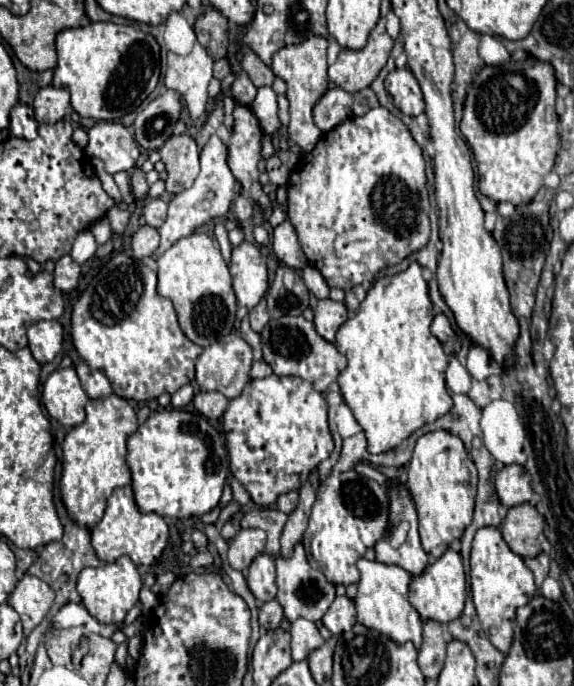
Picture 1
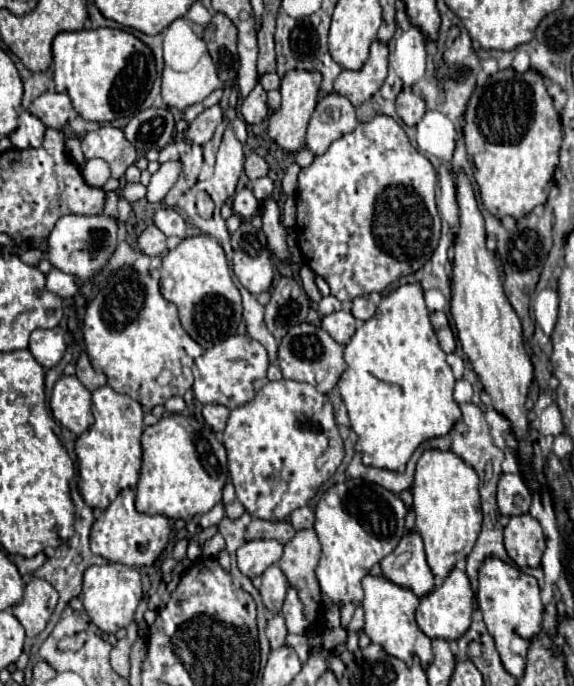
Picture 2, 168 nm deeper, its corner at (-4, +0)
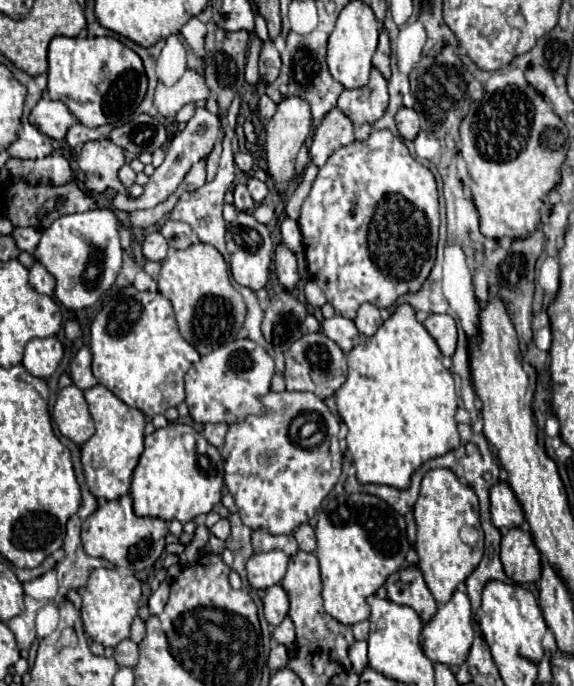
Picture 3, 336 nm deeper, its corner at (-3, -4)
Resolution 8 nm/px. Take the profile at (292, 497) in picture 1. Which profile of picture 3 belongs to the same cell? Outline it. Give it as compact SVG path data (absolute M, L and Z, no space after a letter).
M308 523L300 525L294 531L294 537L296 537L296 541L298 541L302 551L306 551L306 553L314 553L316 551L316 535L314 535L314 529Z

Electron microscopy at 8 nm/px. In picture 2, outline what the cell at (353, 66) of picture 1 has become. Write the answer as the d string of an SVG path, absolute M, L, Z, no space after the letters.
M375 39L371 43L371 55L365 61L365 65L359 71L343 69L335 79L335 91L347 97L355 107L359 107L363 101L373 97L377 89L383 85L387 77L387 57L389 57L387 43Z

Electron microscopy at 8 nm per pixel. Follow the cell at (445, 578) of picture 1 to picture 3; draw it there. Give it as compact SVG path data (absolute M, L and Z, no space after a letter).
M456 591L452 595L452 599L444 605L438 607L436 615L424 625L422 629L422 649L424 655L432 661L432 663L442 663L446 667L460 667L470 651L472 645L472 609L470 609L470 599L464 591Z

